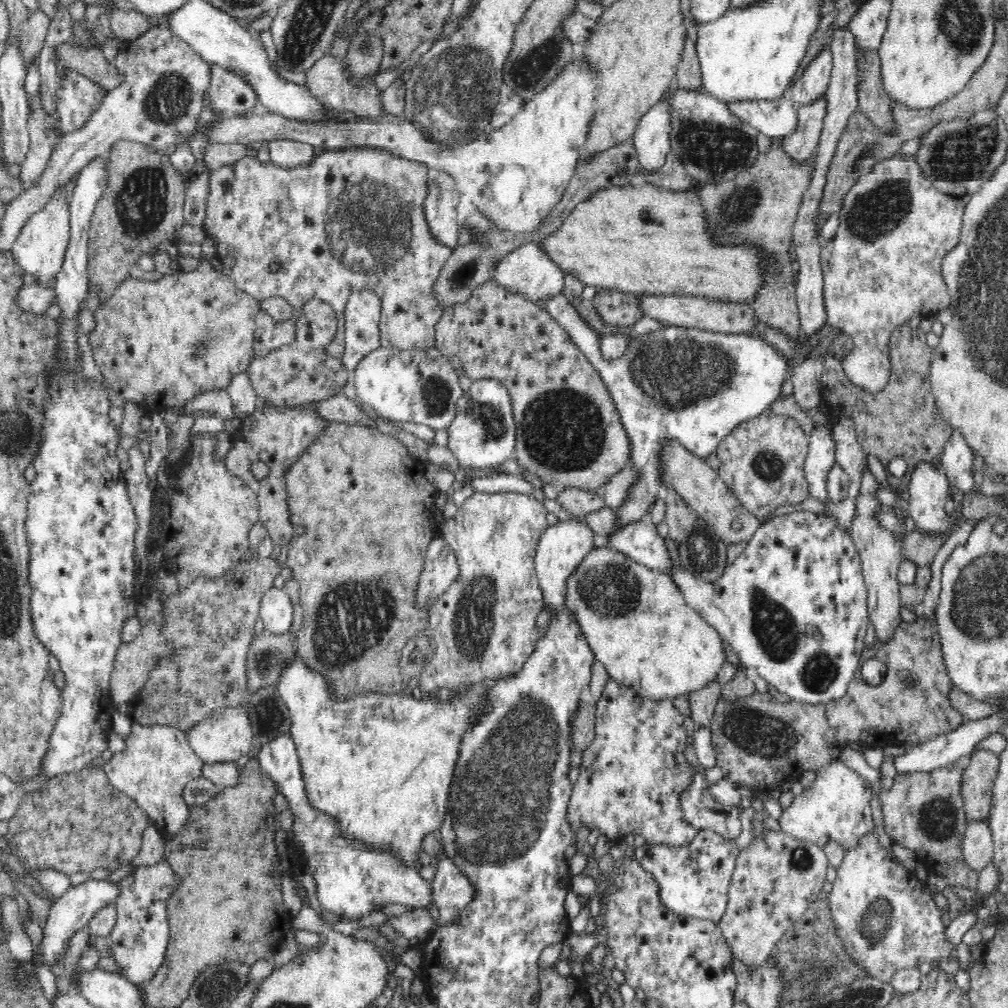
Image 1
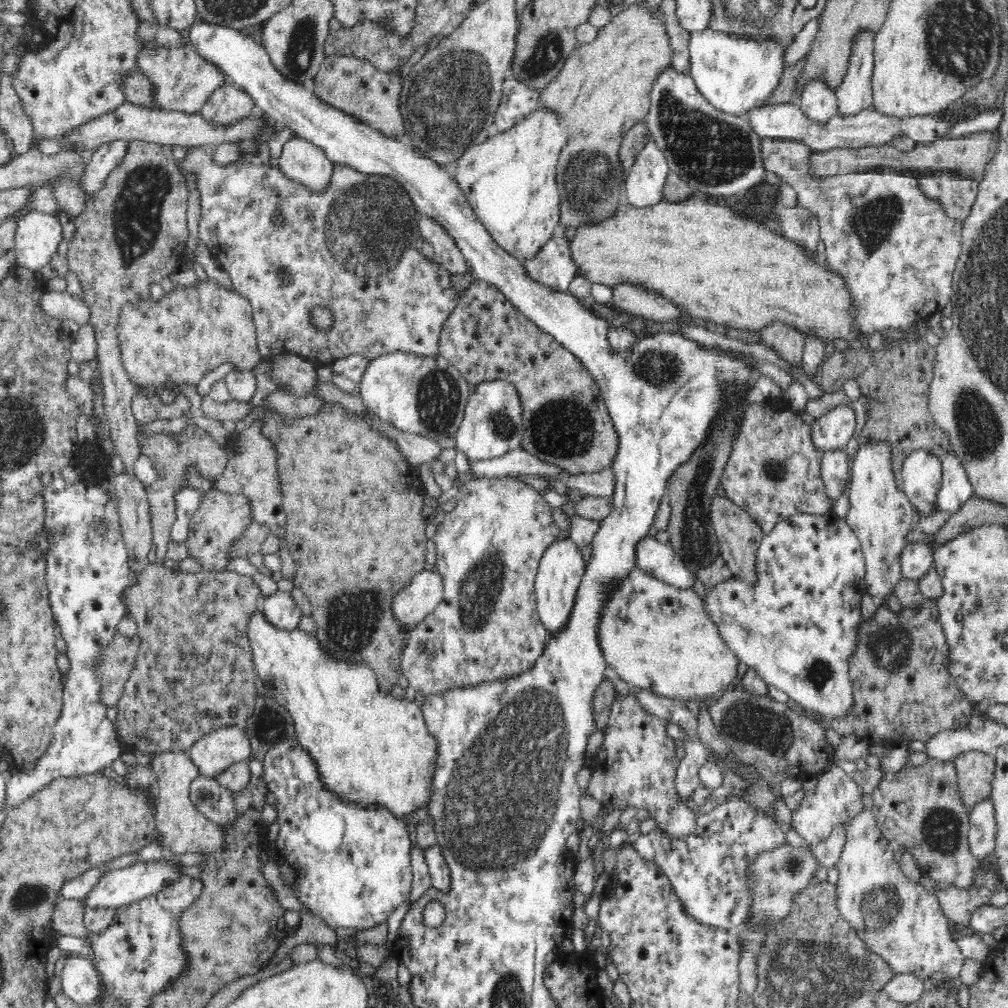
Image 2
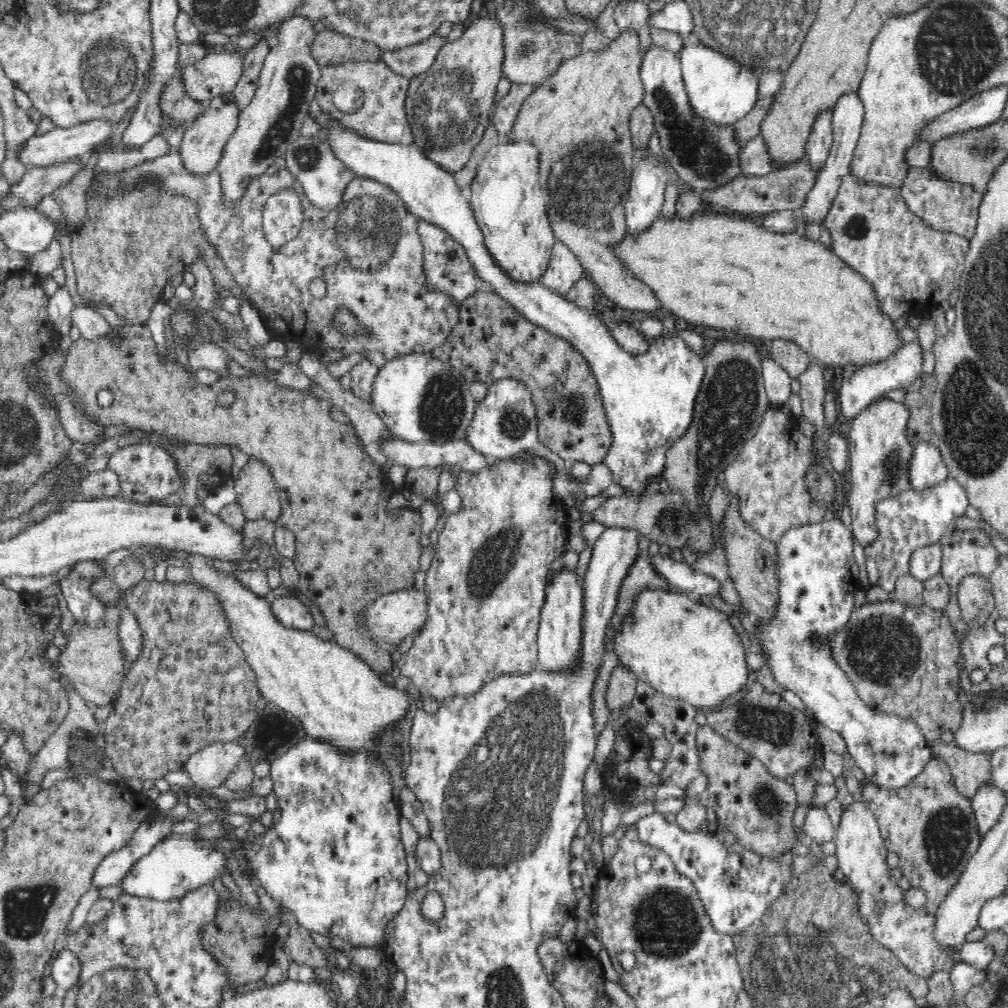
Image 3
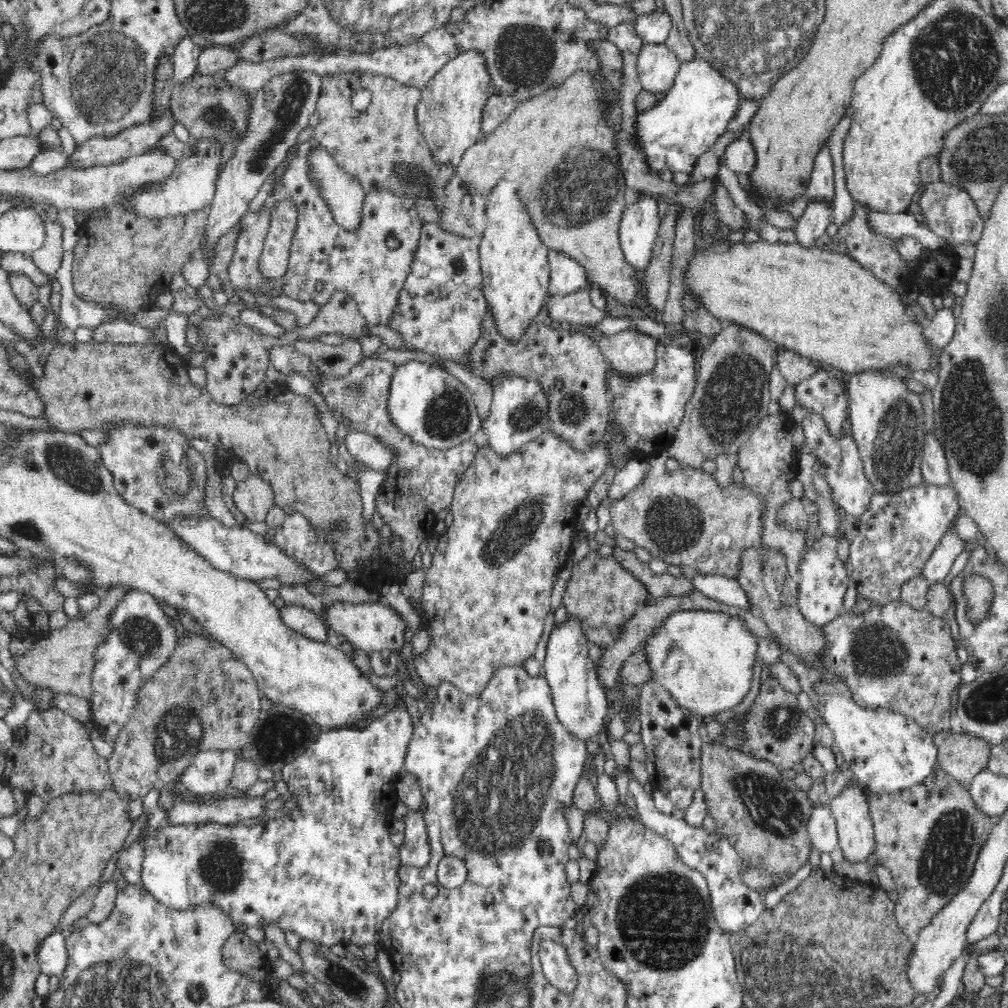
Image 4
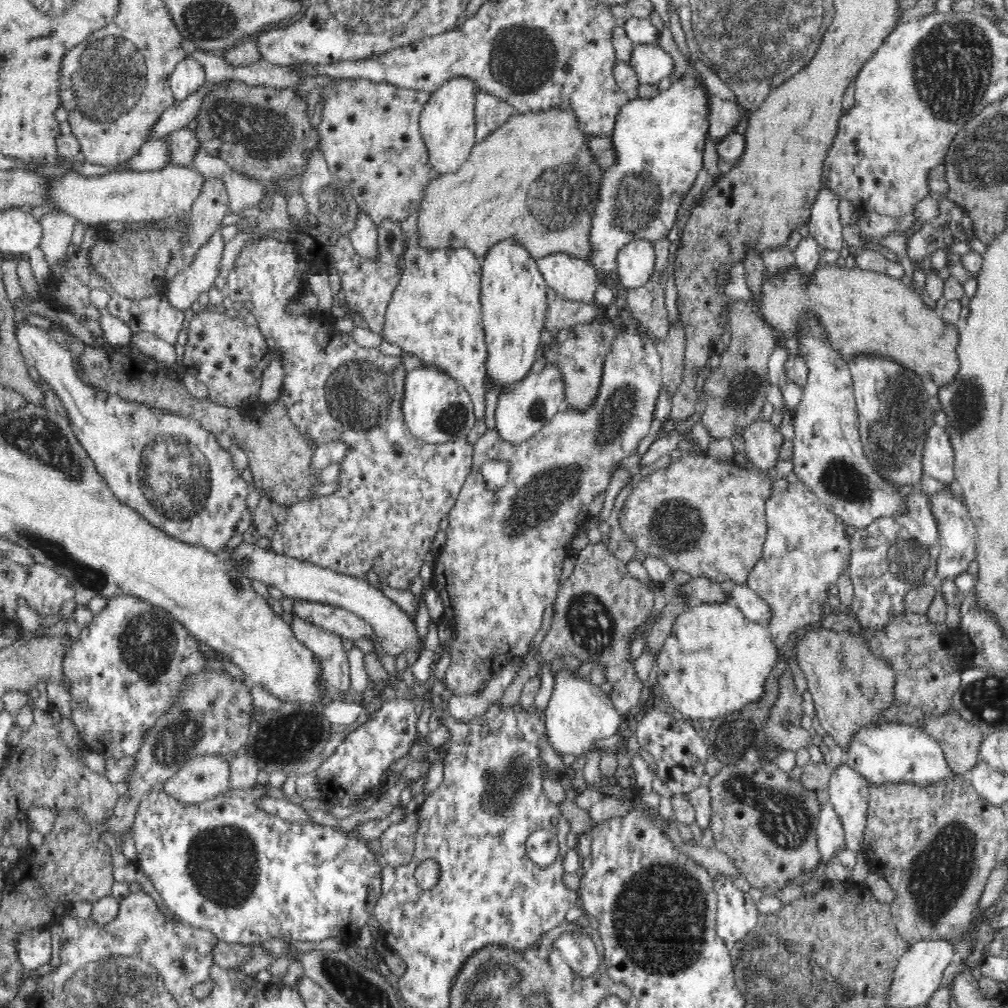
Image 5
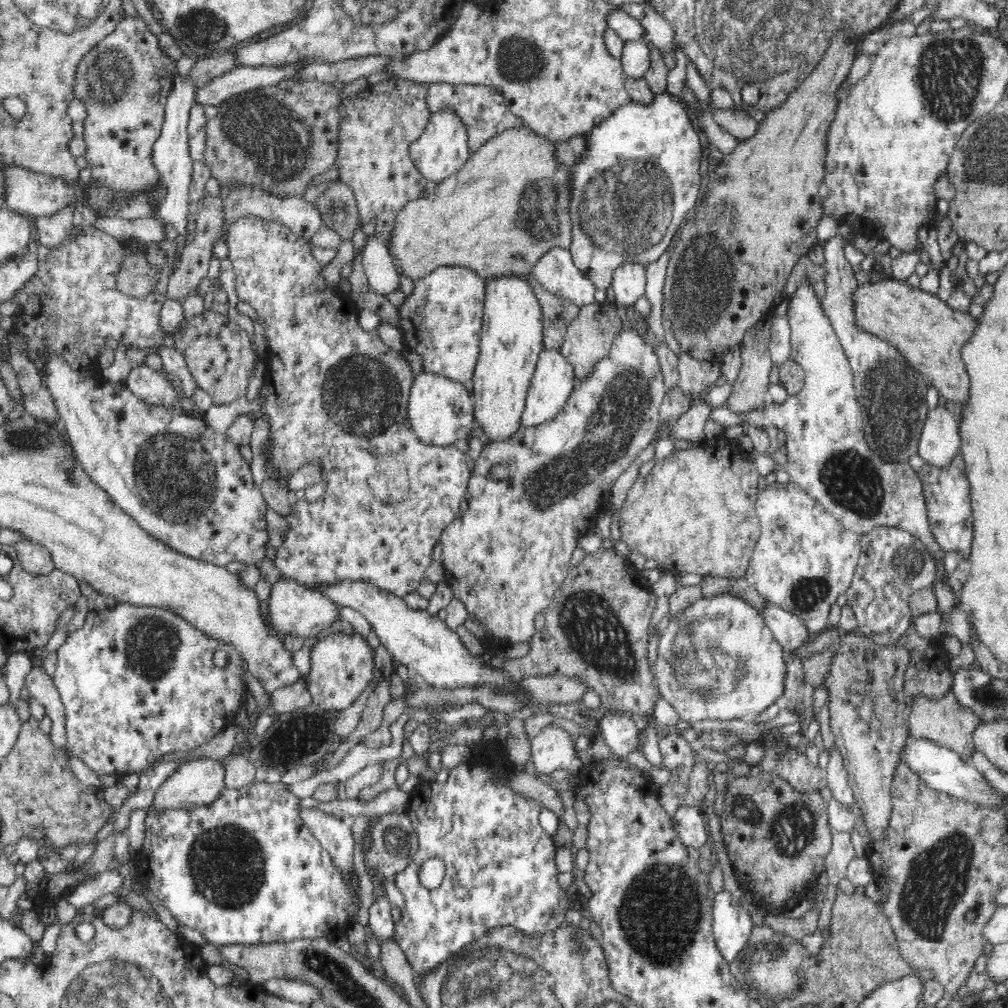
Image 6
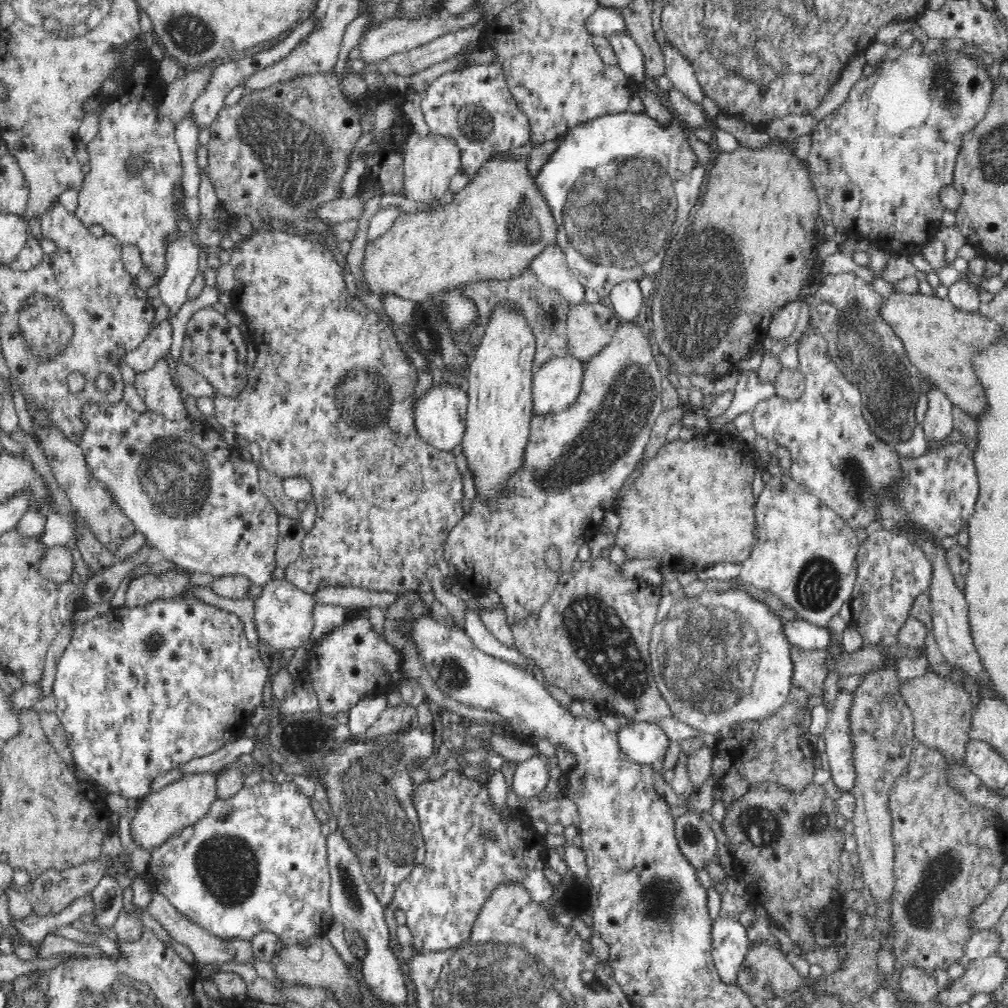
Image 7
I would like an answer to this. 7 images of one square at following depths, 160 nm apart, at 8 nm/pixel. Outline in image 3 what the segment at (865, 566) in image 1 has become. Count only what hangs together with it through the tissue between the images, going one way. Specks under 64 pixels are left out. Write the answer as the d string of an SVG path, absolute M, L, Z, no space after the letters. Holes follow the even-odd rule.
M884 395L877 397L852 422L848 436L848 479L851 481L846 504L850 507L854 536L866 548L879 537L875 524L875 504L912 488L909 462L915 449L909 440L907 422L910 410L905 402L895 402Z

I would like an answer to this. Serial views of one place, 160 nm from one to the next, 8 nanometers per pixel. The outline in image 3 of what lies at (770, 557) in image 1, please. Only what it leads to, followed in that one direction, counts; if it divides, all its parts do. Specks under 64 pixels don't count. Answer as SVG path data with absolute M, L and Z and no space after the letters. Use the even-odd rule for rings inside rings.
M838 516L821 520L820 524L801 524L791 527L781 536L777 544L778 616L774 622L762 624L760 638L764 640L764 650L770 654L768 667L775 679L787 690L792 690L811 712L811 716L830 730L840 734L847 747L846 760L853 768L864 774L868 783L882 788L896 790L907 786L916 779L928 761L933 757L930 742L914 721L901 716L878 713L858 696L852 681L840 670L839 663L830 656L828 646L812 642L812 636L828 636L842 629L850 620L854 608L854 592L862 590L860 569L852 553L852 534Z

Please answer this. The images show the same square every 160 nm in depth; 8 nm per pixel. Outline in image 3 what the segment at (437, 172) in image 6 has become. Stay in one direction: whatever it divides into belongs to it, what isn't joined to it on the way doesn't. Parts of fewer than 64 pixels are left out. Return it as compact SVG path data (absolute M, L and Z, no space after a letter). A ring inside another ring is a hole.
M494 15L481 16L460 38L441 48L436 62L409 81L405 113L414 144L451 173L464 167L488 127L496 86L503 77L503 29Z

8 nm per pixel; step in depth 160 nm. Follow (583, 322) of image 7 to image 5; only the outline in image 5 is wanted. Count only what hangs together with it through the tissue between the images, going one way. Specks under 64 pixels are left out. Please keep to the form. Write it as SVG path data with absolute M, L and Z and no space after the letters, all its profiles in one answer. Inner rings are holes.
M609 317L601 321L580 323L562 344L553 344L546 353L547 362L552 362L561 370L565 384L564 408L577 409L583 412L595 404L599 394L600 378L605 356L610 352L612 342L617 338L616 326Z

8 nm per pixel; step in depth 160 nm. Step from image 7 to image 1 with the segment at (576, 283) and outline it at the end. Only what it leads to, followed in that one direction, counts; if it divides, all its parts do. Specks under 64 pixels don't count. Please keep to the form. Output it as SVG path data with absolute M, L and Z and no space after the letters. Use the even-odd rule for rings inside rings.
M534 242L524 243L512 252L504 255L493 266L490 282L502 286L510 293L523 295L532 303L546 303L558 294L564 293L564 278L566 274L556 264L552 263L546 253Z

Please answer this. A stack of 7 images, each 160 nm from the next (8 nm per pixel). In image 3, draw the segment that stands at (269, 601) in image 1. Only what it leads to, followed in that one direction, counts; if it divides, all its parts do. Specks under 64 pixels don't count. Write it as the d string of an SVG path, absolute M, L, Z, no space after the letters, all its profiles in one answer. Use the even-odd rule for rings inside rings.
M295 595L271 599L271 607L277 620L288 629L312 631L316 625L309 607Z

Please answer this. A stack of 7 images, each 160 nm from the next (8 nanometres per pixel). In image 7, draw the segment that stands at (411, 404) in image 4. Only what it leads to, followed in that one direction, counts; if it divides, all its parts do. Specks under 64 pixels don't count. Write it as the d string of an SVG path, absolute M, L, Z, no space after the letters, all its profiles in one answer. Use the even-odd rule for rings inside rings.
M445 382L439 386L431 387L413 408L413 417L418 434L430 446L438 450L450 451L456 448L458 444L461 444L465 432L468 404L466 389Z

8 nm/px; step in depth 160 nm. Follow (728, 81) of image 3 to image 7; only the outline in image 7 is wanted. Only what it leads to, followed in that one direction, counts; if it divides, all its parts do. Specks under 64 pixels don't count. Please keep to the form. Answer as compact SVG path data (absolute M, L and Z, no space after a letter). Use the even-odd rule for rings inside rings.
M624 111L567 130L534 177L555 218L556 244L564 251L570 269L584 288L593 289L600 299L605 299L617 283L642 280L644 274L660 270L668 242L688 226L690 210L700 198L707 173L677 122L661 127L647 113Z

